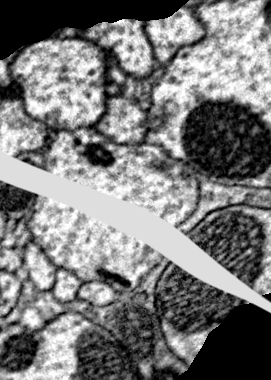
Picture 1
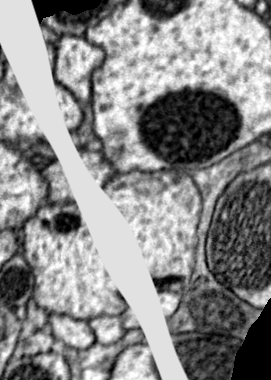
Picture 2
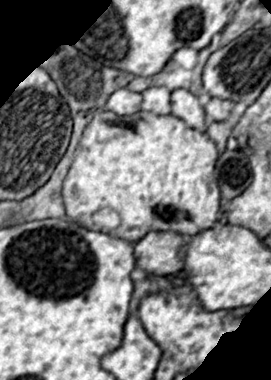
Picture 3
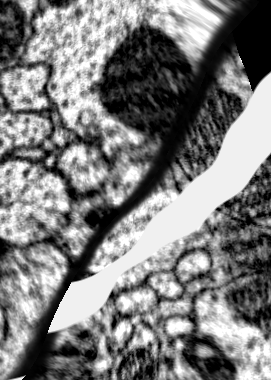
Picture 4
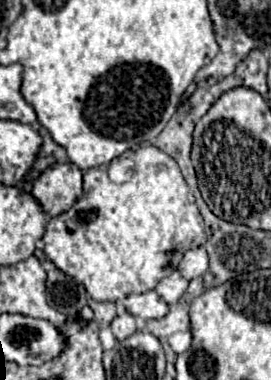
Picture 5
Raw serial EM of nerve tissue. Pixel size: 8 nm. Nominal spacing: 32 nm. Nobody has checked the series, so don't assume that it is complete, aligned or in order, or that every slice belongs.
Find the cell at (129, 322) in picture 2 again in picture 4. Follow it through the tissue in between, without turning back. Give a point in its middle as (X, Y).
(193, 266)

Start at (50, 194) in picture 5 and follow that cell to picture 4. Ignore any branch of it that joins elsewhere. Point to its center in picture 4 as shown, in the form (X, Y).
(81, 166)

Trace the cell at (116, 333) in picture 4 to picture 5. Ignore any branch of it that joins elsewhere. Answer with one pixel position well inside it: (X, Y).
(124, 327)

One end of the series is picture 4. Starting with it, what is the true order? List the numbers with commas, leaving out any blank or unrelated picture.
4, 1, 2, 3, 5

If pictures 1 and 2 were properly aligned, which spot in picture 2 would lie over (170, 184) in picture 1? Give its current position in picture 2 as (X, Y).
(169, 195)

